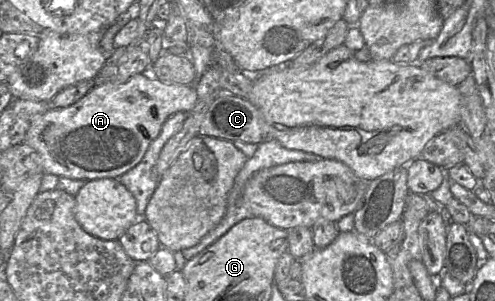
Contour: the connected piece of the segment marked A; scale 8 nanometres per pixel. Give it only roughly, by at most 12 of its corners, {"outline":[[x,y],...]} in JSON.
{"outline":[[99,81],[35,118],[45,173],[118,179],[194,85]]}

